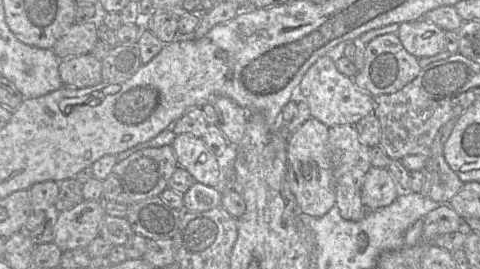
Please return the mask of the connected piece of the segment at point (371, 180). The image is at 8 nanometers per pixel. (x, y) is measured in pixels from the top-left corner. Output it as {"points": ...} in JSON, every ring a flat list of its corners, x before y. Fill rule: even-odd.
{"points":[[371,166,363,179,361,200,367,211,375,211,393,203,399,189,388,168]]}

